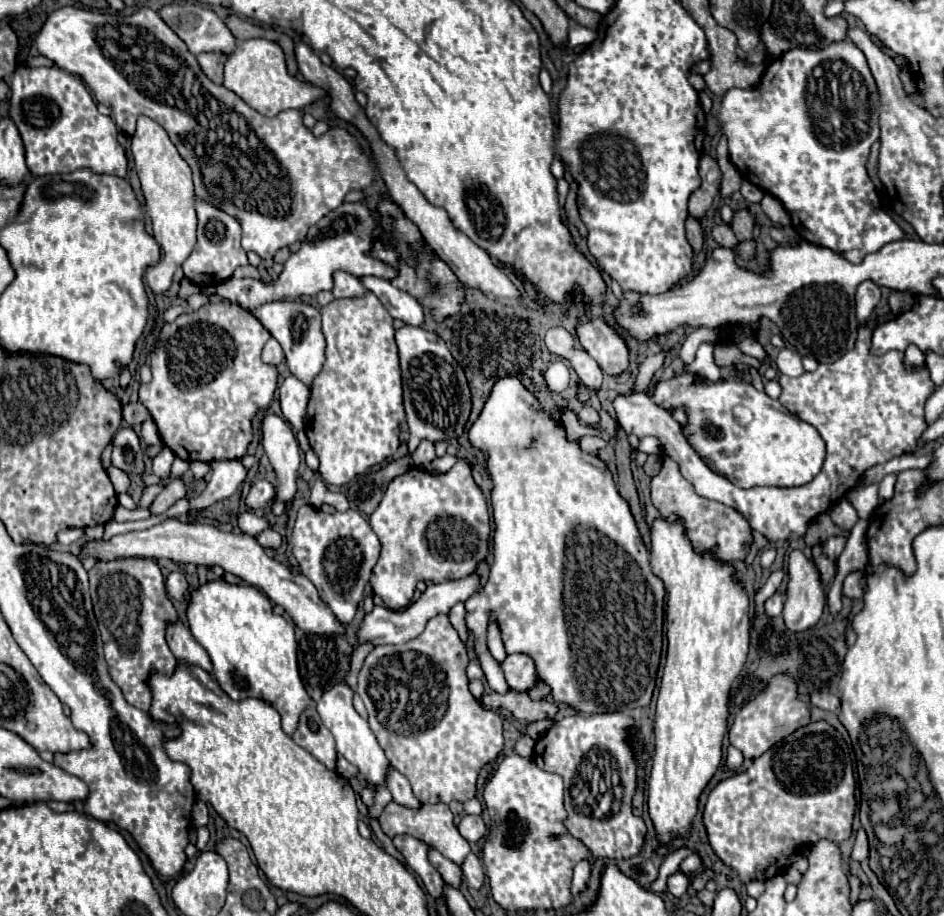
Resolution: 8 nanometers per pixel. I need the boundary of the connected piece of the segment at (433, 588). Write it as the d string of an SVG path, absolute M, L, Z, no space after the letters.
M469 574L461 580L449 580L449 582L441 582L441 584L429 584L427 590L421 594L421 598L417 602L413 602L411 606L407 606L405 610L389 610L385 606L375 606L373 612L369 612L361 624L359 630L359 640L373 640L375 646L379 644L403 644L407 640L413 640L415 636L419 636L425 628L425 624L437 616L437 614L449 614L449 610L457 604L457 602L465 602L471 594L475 594L479 588L479 574Z

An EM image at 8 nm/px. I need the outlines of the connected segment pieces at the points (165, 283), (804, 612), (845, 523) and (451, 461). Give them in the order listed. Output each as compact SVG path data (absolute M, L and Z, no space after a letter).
M141 116L137 120L131 152L135 160L135 170L141 180L141 190L145 196L145 210L151 216L153 238L157 240L163 252L159 262L147 266L145 270L145 284L151 288L155 296L159 296L169 290L175 270L187 260L187 256L195 248L197 216L195 216L195 192L193 192L191 168L179 156L177 148L171 144L167 132L163 132L163 128L159 128L159 124L155 124L147 116Z
M801 550L789 554L789 582L783 620L787 630L803 632L813 628L825 606L825 592L817 568L805 558Z
M839 500L839 502L829 510L829 516L831 516L831 520L833 520L839 528L843 528L843 530L851 530L851 528L857 524L857 520L859 520L857 510L855 510L847 500Z
M446 454L443 457L435 458L435 460L433 460L433 462L431 462L427 471L430 473L445 473L448 470L450 470L454 466L454 464L460 460L464 460L464 461L468 462L467 459Z

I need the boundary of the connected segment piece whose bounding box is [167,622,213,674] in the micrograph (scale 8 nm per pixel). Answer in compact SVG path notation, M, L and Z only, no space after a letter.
M183 622L171 624L167 628L167 644L169 644L169 648L175 654L179 664L199 666L209 674L213 672L213 664L211 664L205 648L191 636L189 628L183 626Z

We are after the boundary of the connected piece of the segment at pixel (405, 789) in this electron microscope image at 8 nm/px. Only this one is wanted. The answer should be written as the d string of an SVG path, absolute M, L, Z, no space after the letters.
M391 768L391 772L389 772L389 784L387 786L389 786L389 792L393 794L393 800L397 804L401 804L405 808L413 808L413 810L417 810L421 806L421 802L411 792L409 780L403 774L399 774L395 768Z

